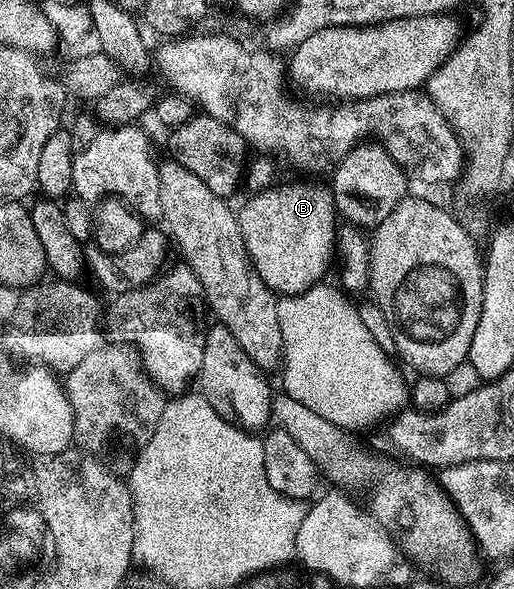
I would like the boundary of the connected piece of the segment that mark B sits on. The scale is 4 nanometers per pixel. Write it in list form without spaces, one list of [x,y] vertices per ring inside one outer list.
[[[274,184],[261,189],[237,213],[239,229],[256,273],[277,295],[293,296],[319,283],[334,258],[338,213],[329,185]]]

